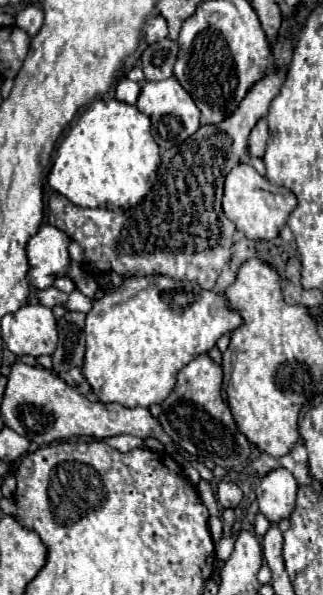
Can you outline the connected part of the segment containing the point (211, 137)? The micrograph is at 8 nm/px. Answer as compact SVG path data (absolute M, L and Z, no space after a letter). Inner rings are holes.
M279 36L277 42L273 44L273 70L249 90L249 94L239 104L237 112L233 112L227 120L215 126L201 126L183 144L163 150L161 162L157 168L157 180L151 192L135 208L127 212L115 212L107 208L81 208L59 192L53 192L49 196L49 218L47 218L49 224L67 232L67 236L83 248L83 270L91 278L97 278L109 272L115 272L119 276L161 274L161 276L171 276L173 280L195 282L207 290L213 288L223 266L231 260L231 246L233 246L233 234L235 234L235 224L223 214L223 208L221 208L223 182L225 182L225 176L231 172L231 168L235 168L241 162L249 162L249 156L247 156L249 132L257 124L259 118L267 116L271 100L279 94L279 88L285 80L285 70L289 68L291 54L293 54L293 42L289 38Z

